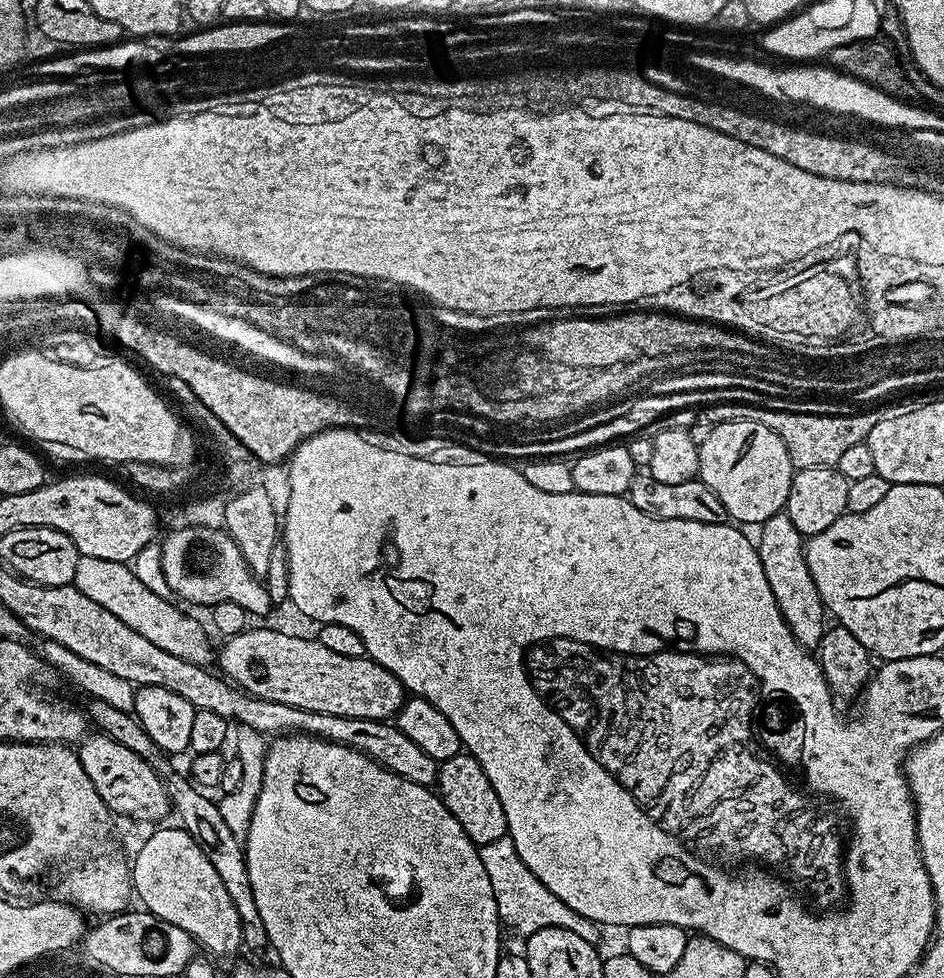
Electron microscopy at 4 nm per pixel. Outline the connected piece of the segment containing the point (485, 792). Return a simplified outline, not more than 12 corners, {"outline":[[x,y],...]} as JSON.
{"outline":[[475,756],[439,761],[435,787],[473,844],[508,835]]}

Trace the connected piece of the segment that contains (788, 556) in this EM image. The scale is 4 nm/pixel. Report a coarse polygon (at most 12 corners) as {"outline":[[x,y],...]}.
{"outline":[[787,511],[759,525],[756,552],[774,602],[805,650],[826,609]]}

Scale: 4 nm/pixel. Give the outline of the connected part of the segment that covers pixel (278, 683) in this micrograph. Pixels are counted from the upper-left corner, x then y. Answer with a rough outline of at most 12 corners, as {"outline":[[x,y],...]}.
{"outline":[[249,627],[218,648],[249,696],[391,721],[404,684],[367,655]]}

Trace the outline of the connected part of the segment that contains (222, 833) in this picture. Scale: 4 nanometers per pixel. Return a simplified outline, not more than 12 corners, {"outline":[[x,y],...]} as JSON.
{"outline":[[183,775],[164,783],[179,825],[234,902],[249,957],[270,948],[241,841]]}

